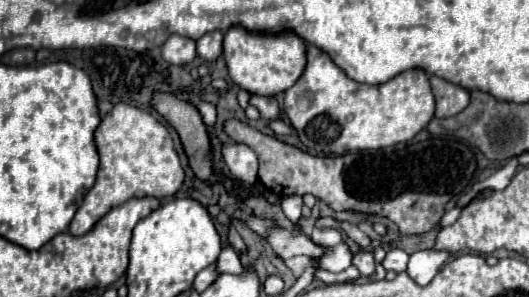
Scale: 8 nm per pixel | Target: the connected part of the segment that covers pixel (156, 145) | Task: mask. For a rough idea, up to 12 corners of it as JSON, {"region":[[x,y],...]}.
{"region":[[116,103],[94,131],[98,175],[68,227],[184,183],[168,129]]}

